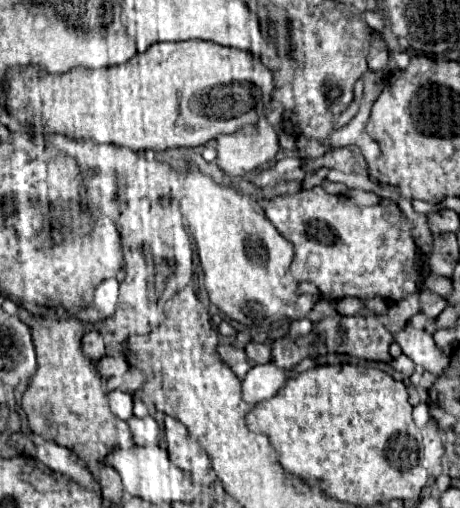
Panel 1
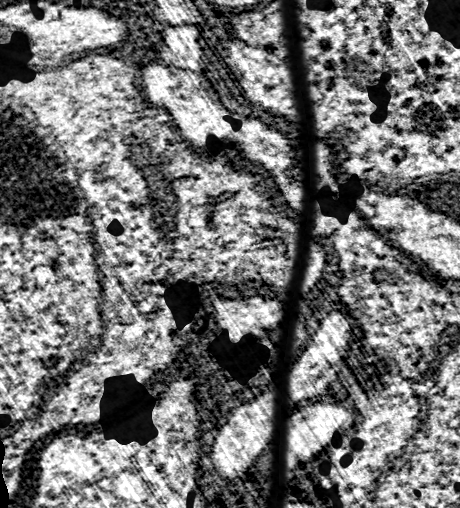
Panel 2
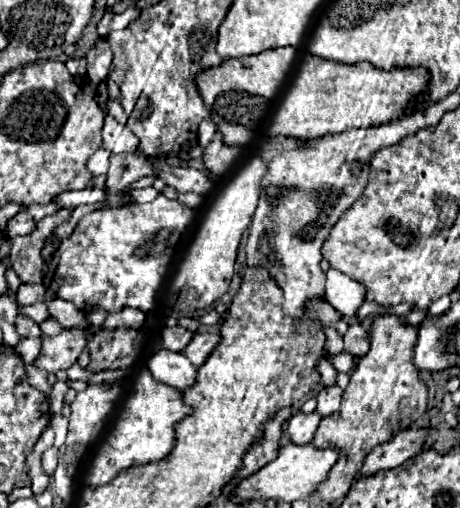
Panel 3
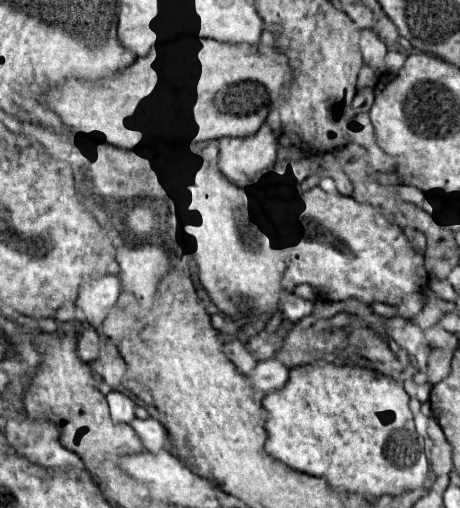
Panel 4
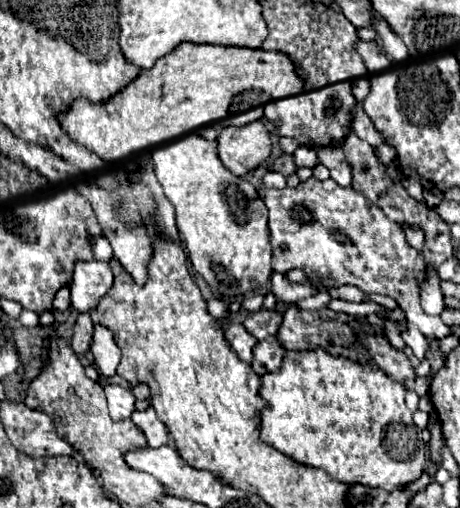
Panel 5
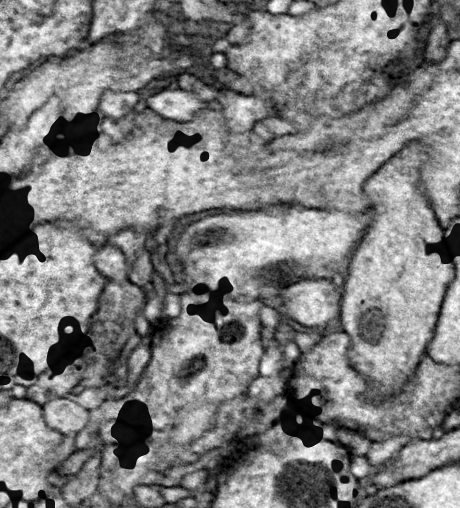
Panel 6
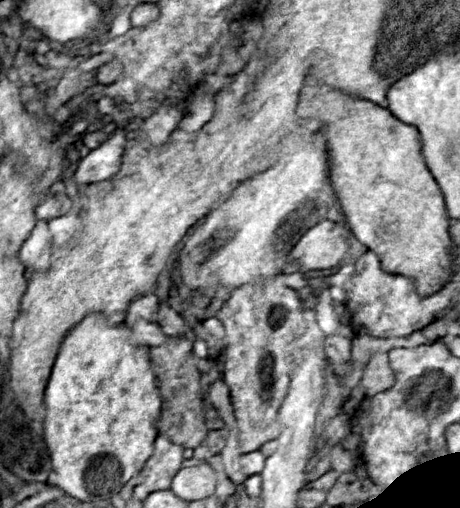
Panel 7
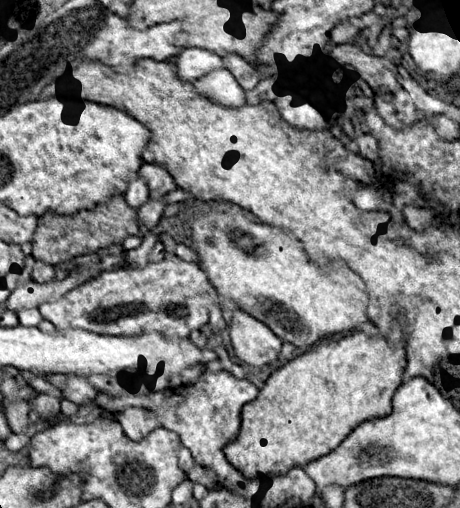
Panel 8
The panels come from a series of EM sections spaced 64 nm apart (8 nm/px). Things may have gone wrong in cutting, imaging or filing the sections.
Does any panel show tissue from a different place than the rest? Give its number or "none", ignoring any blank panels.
2

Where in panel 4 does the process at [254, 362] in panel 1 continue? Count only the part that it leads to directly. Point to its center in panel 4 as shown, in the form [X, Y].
[264, 347]

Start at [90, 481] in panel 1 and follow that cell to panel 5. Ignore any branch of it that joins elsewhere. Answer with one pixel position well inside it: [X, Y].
[33, 433]

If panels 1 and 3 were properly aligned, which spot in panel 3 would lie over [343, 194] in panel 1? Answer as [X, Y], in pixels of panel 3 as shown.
[132, 202]

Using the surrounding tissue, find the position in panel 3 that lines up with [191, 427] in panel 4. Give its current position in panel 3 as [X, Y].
[257, 422]

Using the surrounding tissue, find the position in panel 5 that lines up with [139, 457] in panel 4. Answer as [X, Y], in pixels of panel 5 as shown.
[136, 450]

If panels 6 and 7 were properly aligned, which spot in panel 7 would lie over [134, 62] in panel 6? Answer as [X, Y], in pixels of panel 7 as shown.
[38, 157]

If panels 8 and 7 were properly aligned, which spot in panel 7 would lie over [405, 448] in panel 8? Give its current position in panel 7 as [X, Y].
[453, 118]

